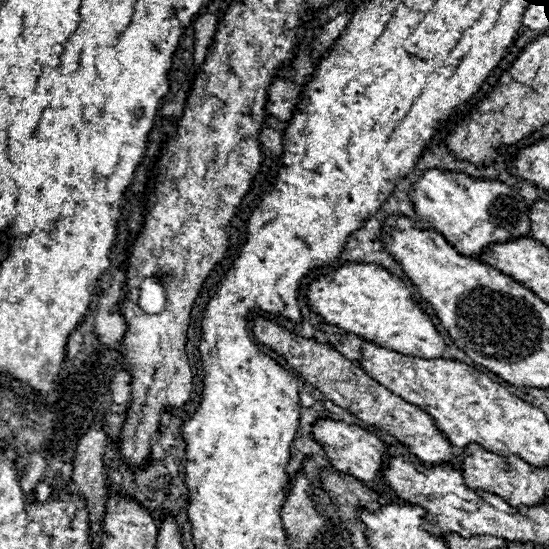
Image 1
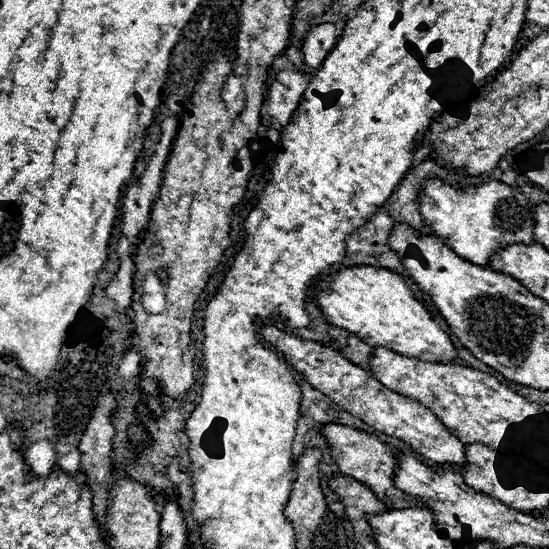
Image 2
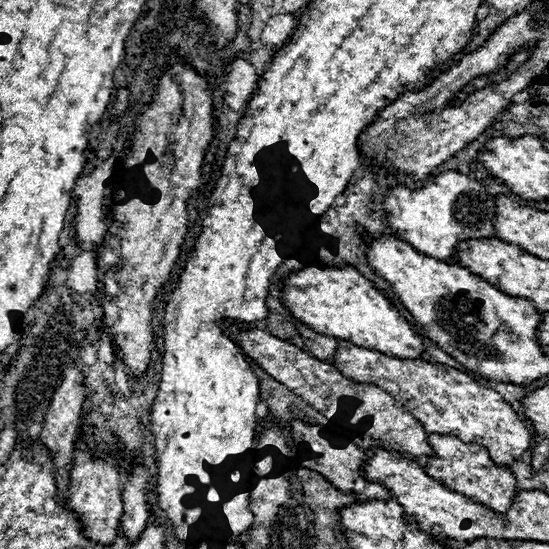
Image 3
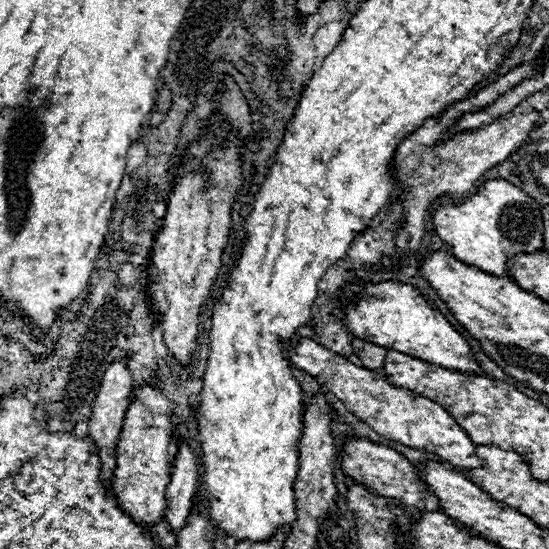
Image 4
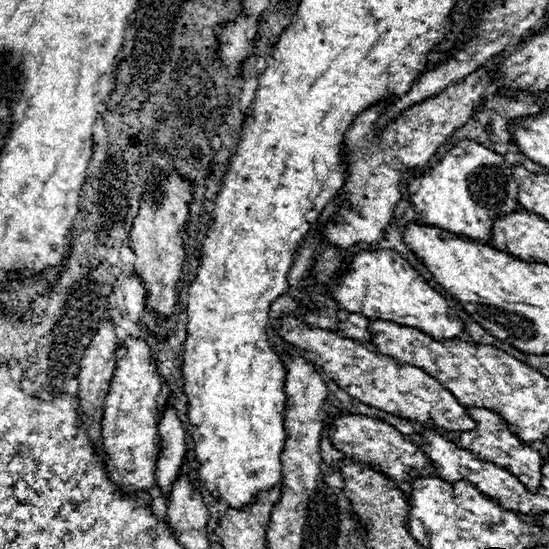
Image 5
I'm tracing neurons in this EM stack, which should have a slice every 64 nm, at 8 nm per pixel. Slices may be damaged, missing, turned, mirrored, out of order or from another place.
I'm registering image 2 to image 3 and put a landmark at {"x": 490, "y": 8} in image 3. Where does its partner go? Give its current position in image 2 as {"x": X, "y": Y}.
{"x": 536, "y": 18}

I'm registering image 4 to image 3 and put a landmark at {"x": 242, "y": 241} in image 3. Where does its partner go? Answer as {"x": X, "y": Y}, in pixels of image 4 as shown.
{"x": 286, "y": 248}

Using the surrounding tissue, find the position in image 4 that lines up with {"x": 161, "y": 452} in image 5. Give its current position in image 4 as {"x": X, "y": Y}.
{"x": 176, "y": 472}

